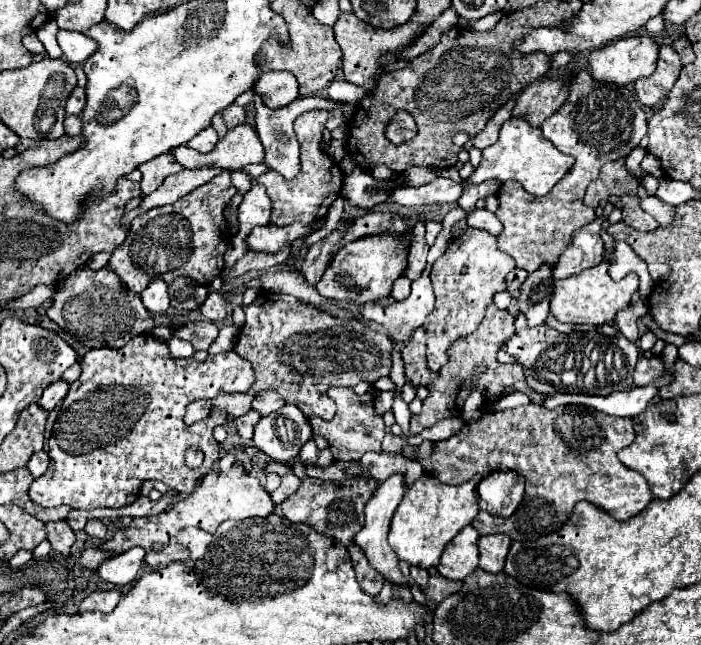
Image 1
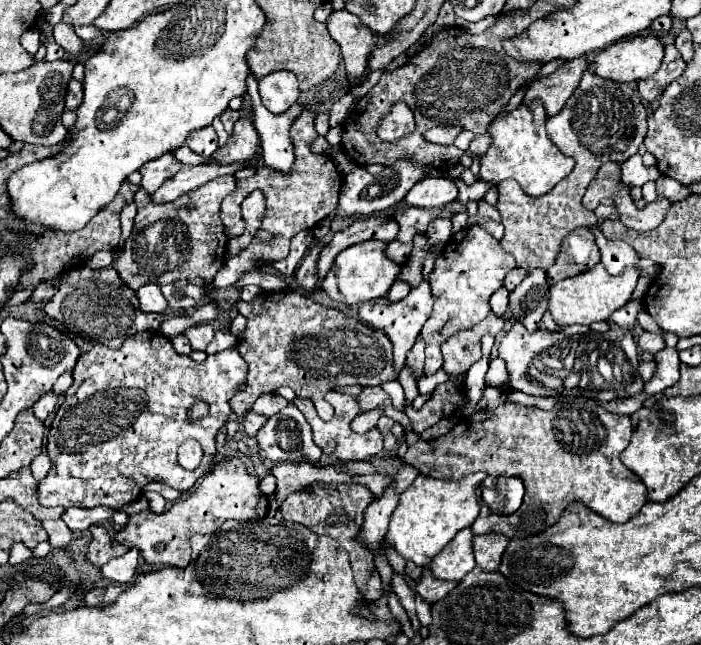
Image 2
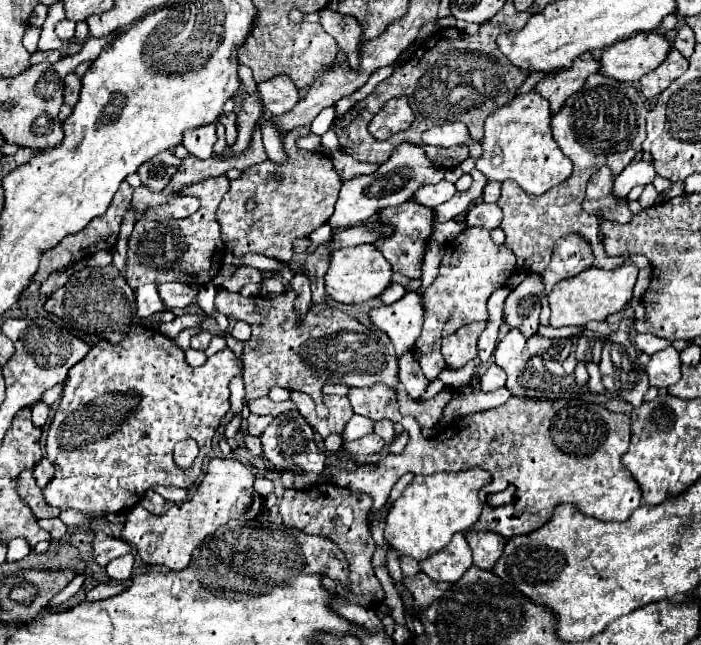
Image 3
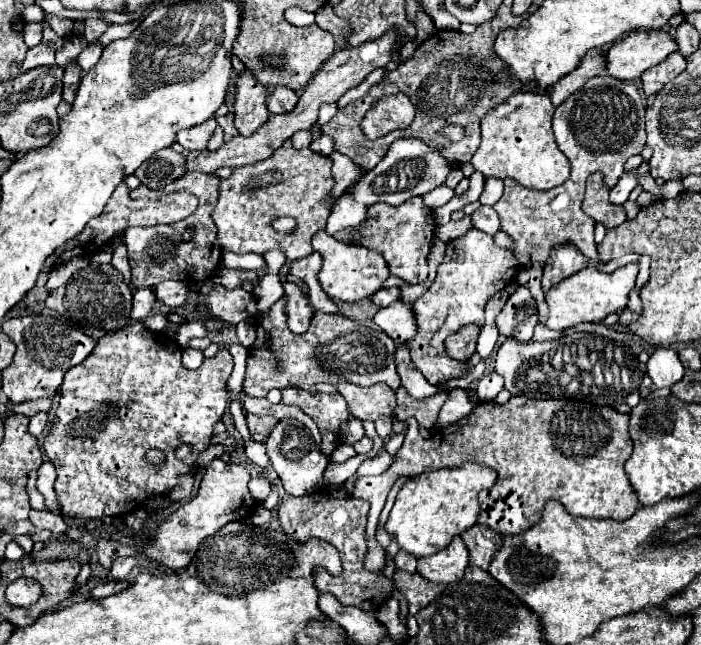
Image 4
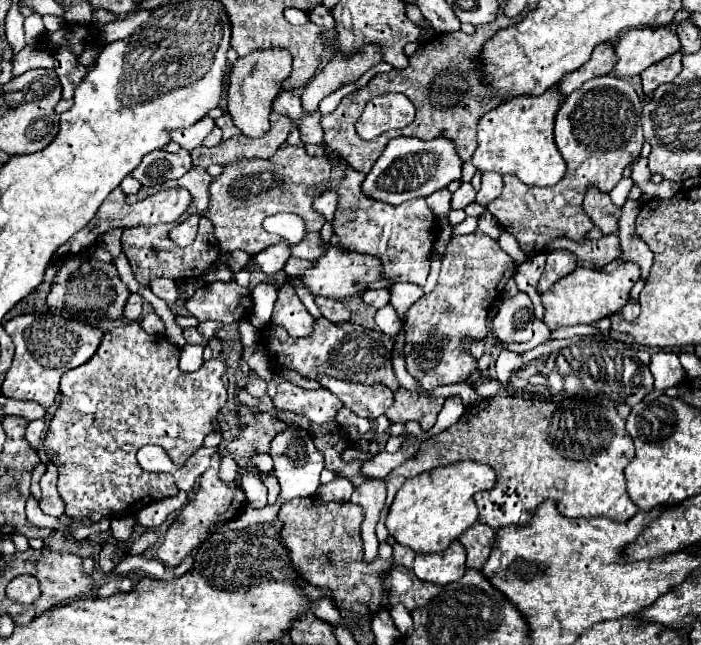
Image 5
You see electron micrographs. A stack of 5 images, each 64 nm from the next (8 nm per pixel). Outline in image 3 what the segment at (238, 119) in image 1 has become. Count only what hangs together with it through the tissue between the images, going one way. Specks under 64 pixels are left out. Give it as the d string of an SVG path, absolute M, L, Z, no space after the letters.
M234 112L222 114L218 120L220 120L220 122L224 124L224 128L226 128L226 142L232 144L232 142L236 140L236 114L234 114Z

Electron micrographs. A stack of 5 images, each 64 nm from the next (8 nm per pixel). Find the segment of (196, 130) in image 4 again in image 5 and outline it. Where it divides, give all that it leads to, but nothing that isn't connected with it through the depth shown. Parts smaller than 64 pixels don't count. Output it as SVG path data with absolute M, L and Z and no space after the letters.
M206 116L204 120L196 122L196 124L190 126L190 128L184 128L184 130L176 130L176 132L172 132L172 140L178 142L184 150L194 150L196 146L202 144L202 140L212 132L214 126L216 126L214 120L212 120L210 116Z

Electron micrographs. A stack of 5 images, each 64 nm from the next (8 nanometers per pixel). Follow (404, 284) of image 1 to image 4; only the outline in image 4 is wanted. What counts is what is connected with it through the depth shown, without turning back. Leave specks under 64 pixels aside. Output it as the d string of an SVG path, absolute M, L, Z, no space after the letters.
M382 288L380 292L376 292L376 296L372 296L376 306L388 306L398 298L400 298L400 288Z

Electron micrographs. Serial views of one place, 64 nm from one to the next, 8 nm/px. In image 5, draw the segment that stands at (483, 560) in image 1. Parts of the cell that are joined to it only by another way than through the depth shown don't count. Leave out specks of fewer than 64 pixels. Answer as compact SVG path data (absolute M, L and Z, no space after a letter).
M476 522L458 540L462 542L462 546L468 552L466 566L480 570L484 566L484 562L488 560L488 556L492 552L492 546L496 544L496 532L492 528L488 528L486 524Z

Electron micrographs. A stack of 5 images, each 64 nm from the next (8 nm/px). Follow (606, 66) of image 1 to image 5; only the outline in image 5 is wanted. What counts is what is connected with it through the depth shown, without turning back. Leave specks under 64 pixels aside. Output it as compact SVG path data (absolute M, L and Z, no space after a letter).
M636 28L628 30L616 44L616 64L612 74L630 78L648 66L680 50L680 40L670 28Z

